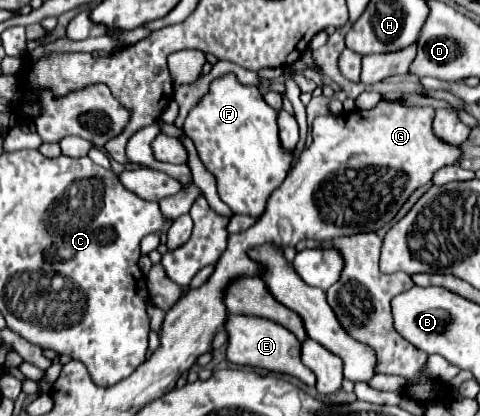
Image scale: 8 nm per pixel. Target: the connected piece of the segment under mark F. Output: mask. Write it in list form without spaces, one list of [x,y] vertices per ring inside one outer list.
[[[222,74],[210,84],[208,94],[188,112],[184,134],[194,142],[206,170],[216,178],[218,196],[234,214],[258,218],[266,198],[286,178],[294,150],[286,150],[278,138],[276,110],[268,106],[258,86],[244,86],[234,74]]]

